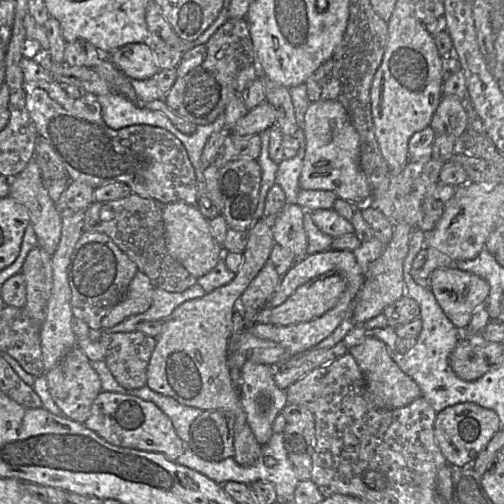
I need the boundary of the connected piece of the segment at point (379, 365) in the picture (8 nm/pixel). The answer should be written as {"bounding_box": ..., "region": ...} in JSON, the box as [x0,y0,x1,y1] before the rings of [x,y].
{"bounding_box":[348,333,422,409],"region":[[[368,333],[359,344],[348,349],[348,353],[355,358],[365,377],[364,398],[370,406],[377,409],[396,409],[422,397],[417,383],[398,367],[387,346],[377,337]]]}

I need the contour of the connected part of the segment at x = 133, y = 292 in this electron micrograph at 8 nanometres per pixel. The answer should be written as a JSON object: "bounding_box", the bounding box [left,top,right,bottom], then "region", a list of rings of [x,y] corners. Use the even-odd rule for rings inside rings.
{"bounding_box":[102,271,154,329],"region":[[[138,271],[123,299],[103,317],[102,329],[109,329],[130,316],[147,311],[153,302],[154,290],[149,278]]]}

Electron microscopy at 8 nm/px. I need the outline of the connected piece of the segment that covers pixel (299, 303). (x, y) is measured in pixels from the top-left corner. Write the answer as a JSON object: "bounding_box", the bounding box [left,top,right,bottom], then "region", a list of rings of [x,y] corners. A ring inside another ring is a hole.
{"bounding_box":[257,273,346,326],"region":[[[338,273],[325,279],[309,280],[305,285],[298,287],[282,304],[274,308],[264,307],[258,314],[257,323],[286,326],[306,322],[331,308],[344,293],[346,287],[346,277]]]}

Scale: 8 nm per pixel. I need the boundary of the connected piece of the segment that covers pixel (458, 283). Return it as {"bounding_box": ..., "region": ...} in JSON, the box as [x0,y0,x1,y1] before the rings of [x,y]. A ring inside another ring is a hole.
{"bounding_box":[428,266,490,329],"region":[[[455,266],[435,269],[428,283],[444,314],[458,329],[468,326],[475,308],[484,303],[490,289],[485,279]]]}

